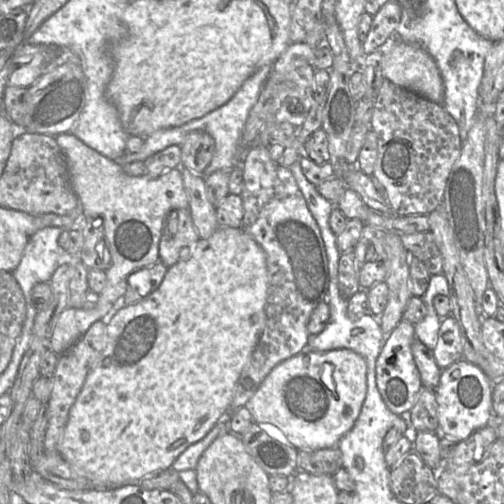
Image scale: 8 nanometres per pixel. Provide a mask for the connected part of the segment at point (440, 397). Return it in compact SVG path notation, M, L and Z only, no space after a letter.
M463 357L440 373L435 389L437 401L438 430L440 435L460 442L495 420L492 412L493 382L476 364Z

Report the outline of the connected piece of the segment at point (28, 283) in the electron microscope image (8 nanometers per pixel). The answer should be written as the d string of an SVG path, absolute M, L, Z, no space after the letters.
M45 227L34 233L12 275L18 282L27 305L33 305L32 289L37 283L49 282L58 266L59 227Z

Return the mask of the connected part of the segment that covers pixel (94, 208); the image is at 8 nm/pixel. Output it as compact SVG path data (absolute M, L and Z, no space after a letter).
M74 134L56 136L56 142L65 158L71 187L79 200L80 219L101 221L111 255L106 271L107 282L92 309L68 306L55 323L50 338L51 349L57 355L70 349L98 320L106 320L122 302L128 277L135 271L150 267L159 261L159 243L163 220L168 212L188 209L181 168L165 171L159 176L130 176L114 160L88 147Z

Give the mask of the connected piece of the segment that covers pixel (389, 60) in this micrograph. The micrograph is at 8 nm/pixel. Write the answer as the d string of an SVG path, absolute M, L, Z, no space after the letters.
M390 39L388 45L381 50L383 51L382 74L385 79L436 104L443 104L445 96L443 79L435 60L428 52L416 44L390 41Z

